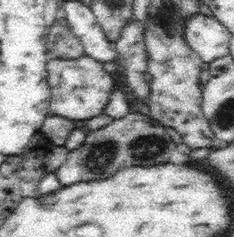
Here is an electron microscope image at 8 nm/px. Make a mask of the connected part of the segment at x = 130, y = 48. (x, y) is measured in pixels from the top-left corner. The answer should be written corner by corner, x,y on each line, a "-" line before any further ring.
133,19
121,29
115,45
118,53
116,62
118,65
124,66
124,76
126,76
128,88
132,90
137,102
142,101
147,104
150,87
144,78
148,68
147,51
143,39
144,31
143,24

